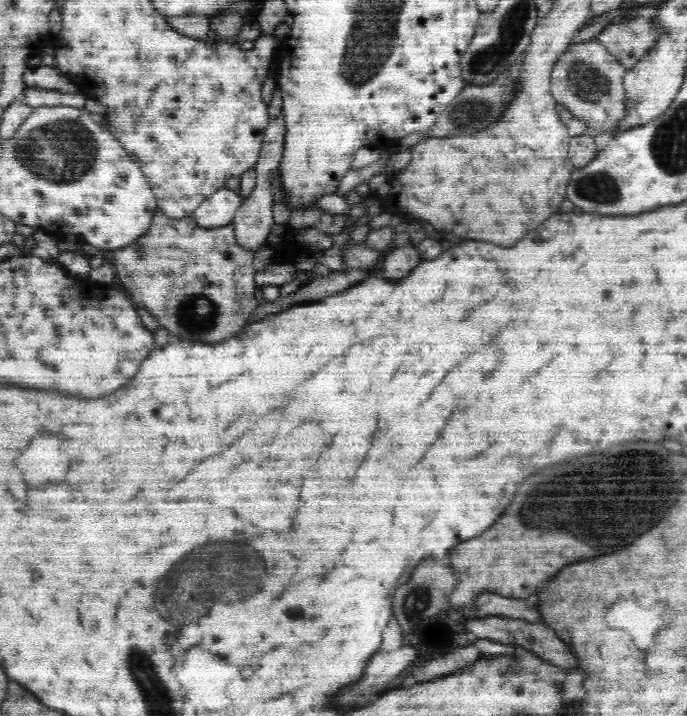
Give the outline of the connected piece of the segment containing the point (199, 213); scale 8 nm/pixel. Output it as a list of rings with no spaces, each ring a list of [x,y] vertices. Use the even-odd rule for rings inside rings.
[[[222,187],[199,204],[192,216],[202,228],[218,229],[232,224],[242,202],[243,197],[239,193]]]

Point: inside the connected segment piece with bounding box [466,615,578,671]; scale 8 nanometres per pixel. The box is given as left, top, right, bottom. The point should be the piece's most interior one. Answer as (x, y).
(537, 638)

